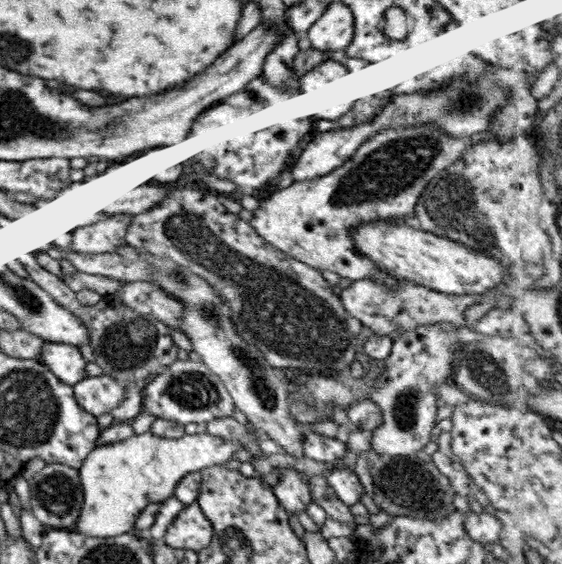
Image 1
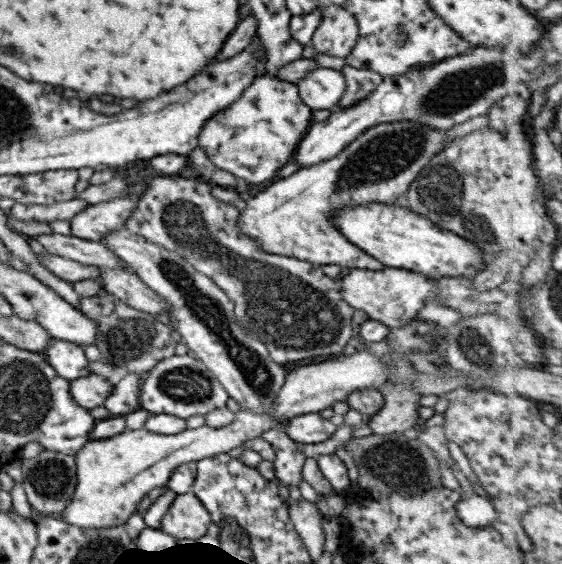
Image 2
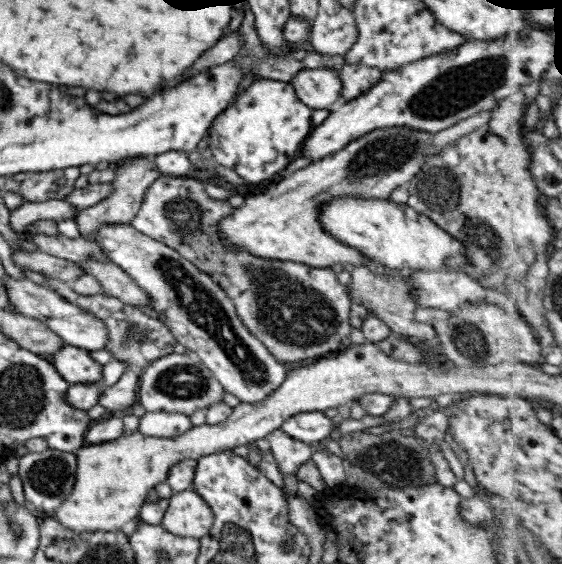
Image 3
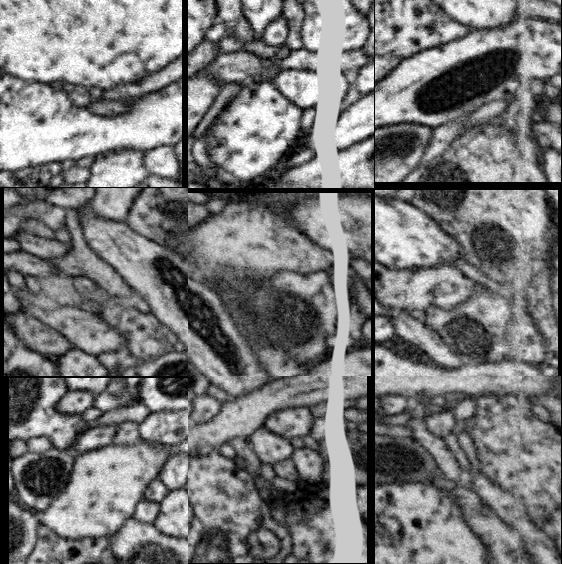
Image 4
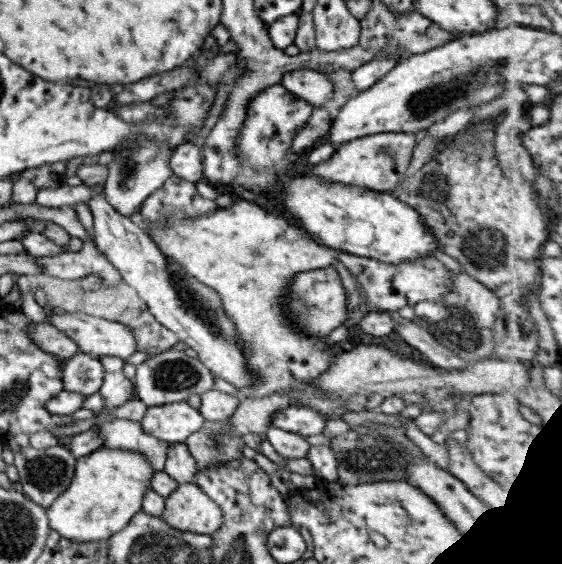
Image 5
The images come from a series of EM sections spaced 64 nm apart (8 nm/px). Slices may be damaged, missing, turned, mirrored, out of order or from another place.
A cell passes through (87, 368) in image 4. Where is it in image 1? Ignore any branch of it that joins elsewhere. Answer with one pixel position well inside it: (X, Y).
(66, 361)

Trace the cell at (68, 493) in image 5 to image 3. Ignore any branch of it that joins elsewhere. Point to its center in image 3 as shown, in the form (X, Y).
(114, 479)

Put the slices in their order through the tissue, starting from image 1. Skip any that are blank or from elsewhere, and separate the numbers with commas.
1, 2, 3, 4, 5

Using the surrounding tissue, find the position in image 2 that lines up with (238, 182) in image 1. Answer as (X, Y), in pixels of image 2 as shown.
(235, 176)

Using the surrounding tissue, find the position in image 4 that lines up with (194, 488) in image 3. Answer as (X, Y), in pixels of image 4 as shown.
(187, 490)

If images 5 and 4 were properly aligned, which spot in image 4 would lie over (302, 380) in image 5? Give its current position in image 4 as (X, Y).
(290, 379)

